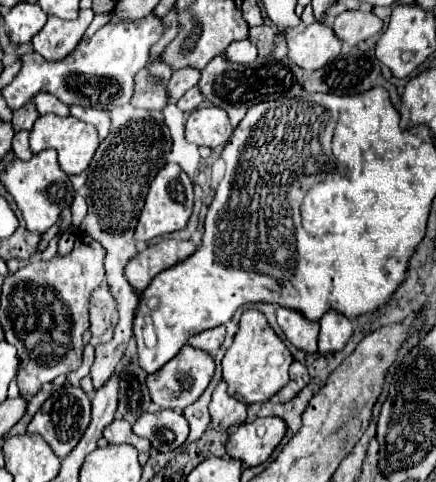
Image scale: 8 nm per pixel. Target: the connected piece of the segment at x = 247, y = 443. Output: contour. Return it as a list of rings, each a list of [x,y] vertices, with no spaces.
[[[256,418],[228,436],[226,452],[230,458],[236,458],[246,466],[264,464],[284,438],[286,430],[288,426],[282,418]]]

